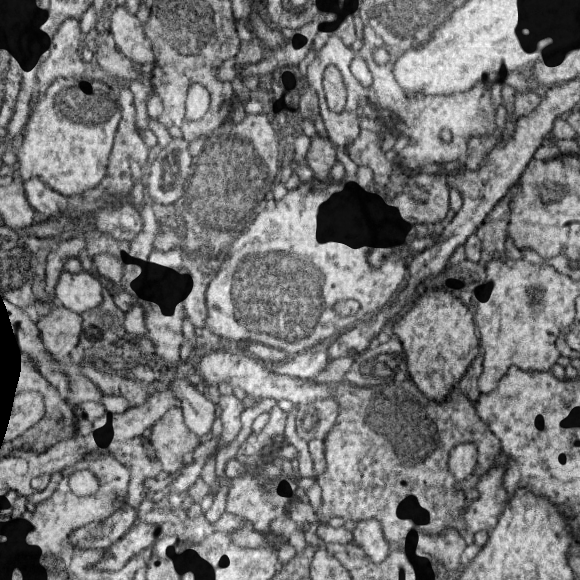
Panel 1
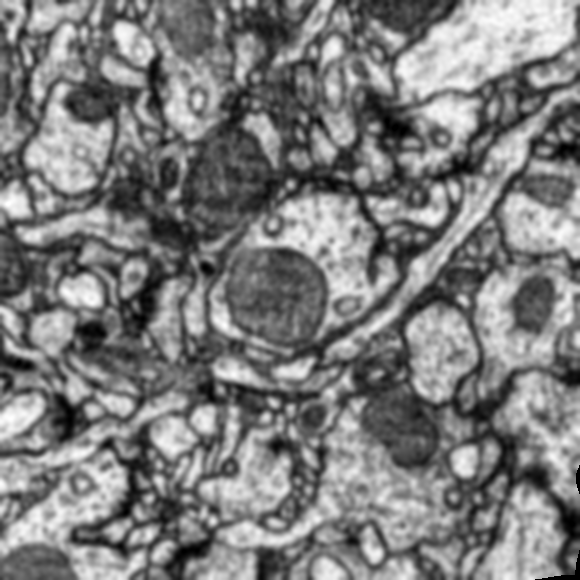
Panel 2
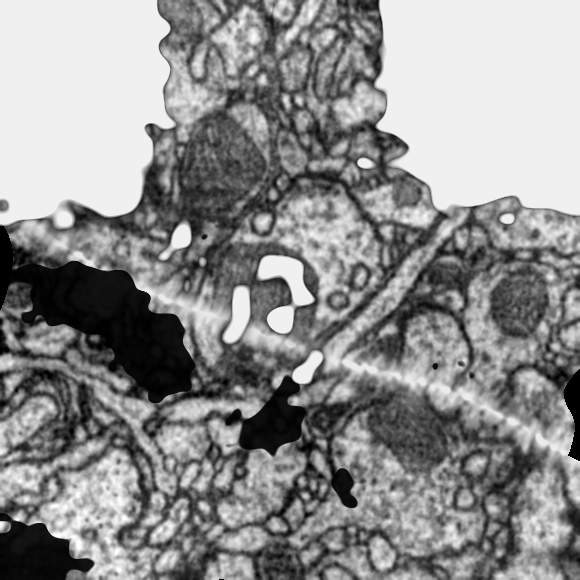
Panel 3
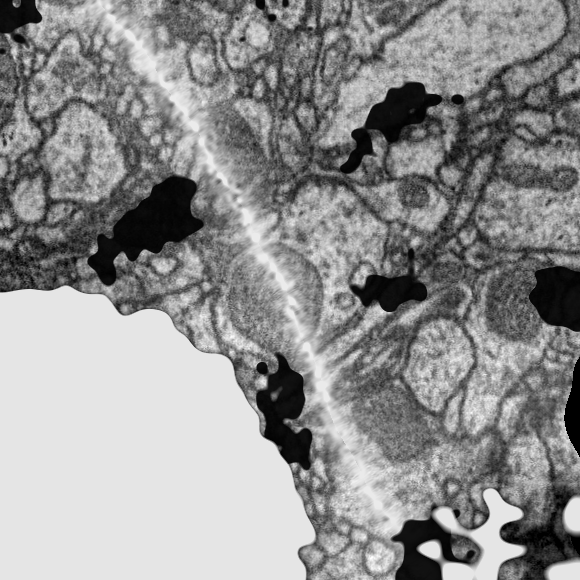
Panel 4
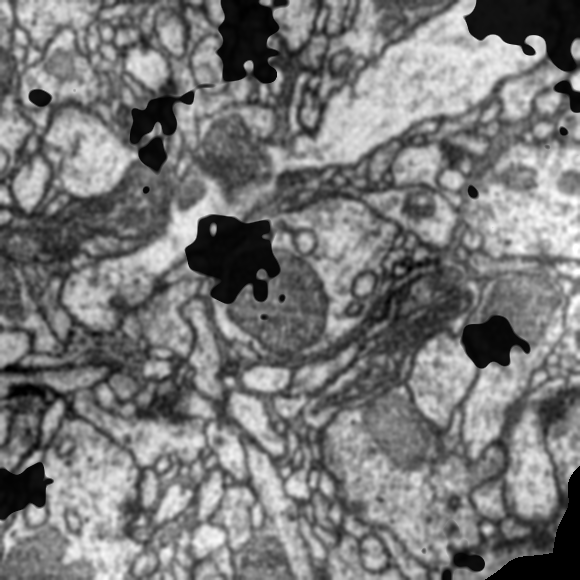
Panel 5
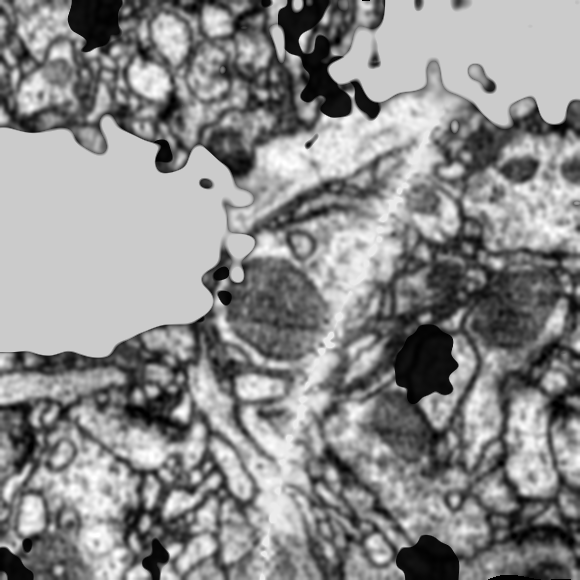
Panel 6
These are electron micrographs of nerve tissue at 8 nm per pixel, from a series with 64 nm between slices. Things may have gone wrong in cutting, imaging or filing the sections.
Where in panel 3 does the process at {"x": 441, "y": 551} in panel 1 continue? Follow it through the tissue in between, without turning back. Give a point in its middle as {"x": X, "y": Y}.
{"x": 473, "y": 563}

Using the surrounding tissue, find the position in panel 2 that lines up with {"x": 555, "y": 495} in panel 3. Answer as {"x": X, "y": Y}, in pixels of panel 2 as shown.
{"x": 545, "y": 490}

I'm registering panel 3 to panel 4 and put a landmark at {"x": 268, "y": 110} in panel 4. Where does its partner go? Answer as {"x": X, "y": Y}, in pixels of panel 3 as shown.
{"x": 262, "y": 112}

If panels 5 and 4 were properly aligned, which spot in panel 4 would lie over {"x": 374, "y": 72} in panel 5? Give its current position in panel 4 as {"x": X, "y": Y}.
{"x": 370, "y": 65}

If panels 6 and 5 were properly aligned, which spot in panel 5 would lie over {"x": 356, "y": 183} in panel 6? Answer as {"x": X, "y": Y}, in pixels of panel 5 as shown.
{"x": 358, "y": 176}

